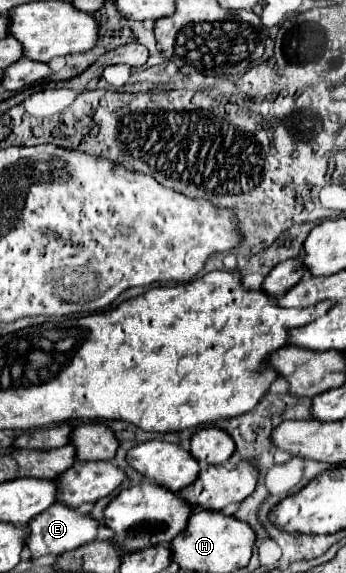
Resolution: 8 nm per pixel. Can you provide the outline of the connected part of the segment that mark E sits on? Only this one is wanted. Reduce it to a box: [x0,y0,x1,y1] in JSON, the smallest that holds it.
[27,503,97,557]

